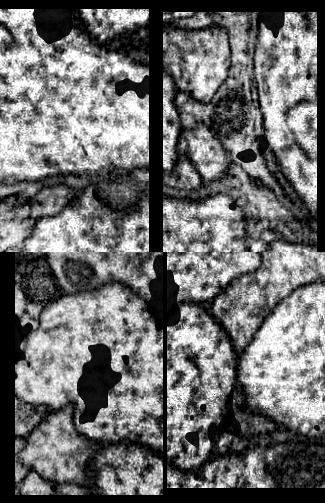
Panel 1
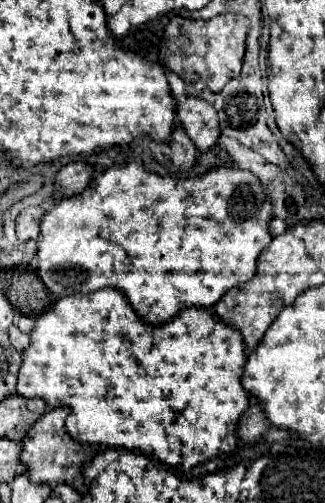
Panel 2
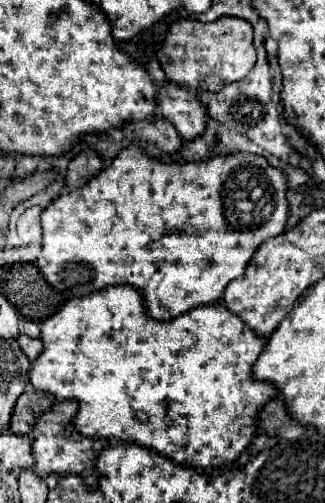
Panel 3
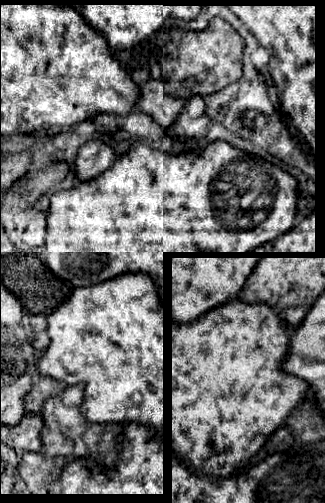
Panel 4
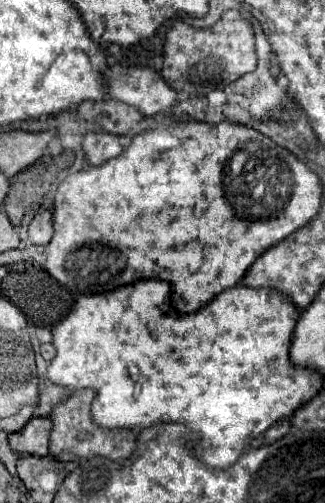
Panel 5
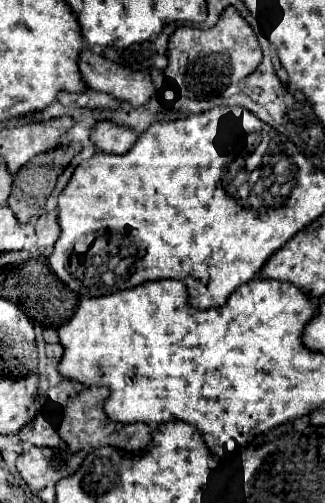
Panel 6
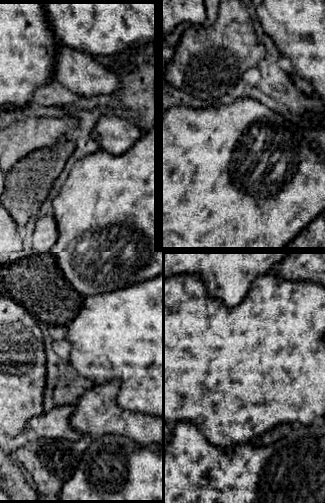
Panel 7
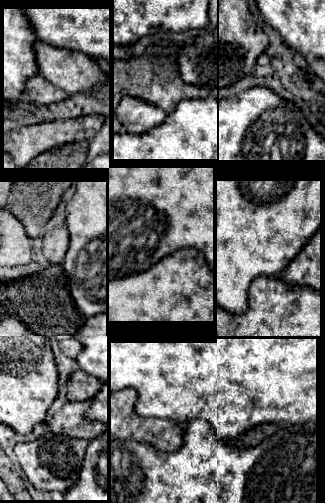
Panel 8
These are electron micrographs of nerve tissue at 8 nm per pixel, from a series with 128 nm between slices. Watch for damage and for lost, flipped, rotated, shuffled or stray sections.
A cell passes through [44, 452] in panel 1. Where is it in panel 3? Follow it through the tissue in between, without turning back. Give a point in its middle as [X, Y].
[59, 449]

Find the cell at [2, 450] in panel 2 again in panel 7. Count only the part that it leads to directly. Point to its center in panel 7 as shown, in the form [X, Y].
[55, 425]

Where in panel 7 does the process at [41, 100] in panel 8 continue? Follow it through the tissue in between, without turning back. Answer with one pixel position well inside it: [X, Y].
[55, 95]

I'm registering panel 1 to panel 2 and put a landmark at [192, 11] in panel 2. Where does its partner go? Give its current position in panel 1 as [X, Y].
[183, 22]

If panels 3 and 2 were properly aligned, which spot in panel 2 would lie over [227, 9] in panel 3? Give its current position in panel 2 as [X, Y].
[227, 9]

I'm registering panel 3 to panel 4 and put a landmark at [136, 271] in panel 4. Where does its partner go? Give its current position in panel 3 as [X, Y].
[136, 280]

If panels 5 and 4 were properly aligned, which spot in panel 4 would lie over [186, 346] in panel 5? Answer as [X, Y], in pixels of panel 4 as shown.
[195, 352]

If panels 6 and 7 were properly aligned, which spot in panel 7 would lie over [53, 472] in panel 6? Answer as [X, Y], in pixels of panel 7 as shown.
[52, 468]

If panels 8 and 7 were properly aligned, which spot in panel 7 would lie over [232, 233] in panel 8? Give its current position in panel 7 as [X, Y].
[237, 215]

